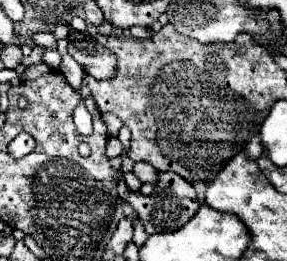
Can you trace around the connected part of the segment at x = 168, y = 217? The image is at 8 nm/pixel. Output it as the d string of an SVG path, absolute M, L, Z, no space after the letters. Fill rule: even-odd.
M111 158L111 164L113 168L119 172L119 196L129 202L135 212L139 214L143 226L145 226L145 232L147 234L157 234L157 232L175 232L179 230L181 226L185 226L199 210L199 200L197 200L197 194L195 194L195 188L191 188L191 184L187 184L187 180L183 180L179 174L175 172L169 172L169 182L161 182L155 186L153 190L153 200L149 196L141 196L139 192L127 192L125 188L125 180L123 180L123 174L121 174L121 158Z

